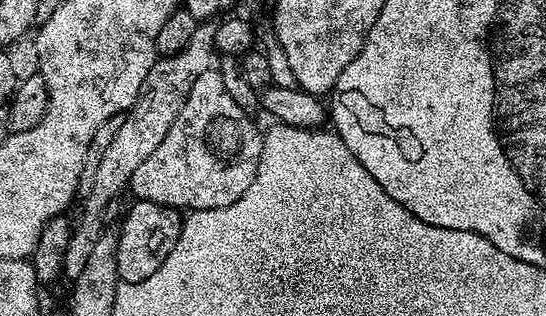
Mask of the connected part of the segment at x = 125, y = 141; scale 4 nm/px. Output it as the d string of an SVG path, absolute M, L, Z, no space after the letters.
M212 20L201 21L194 30L190 42L179 54L159 57L146 74L138 98L123 115L122 126L119 127L110 146L103 152L103 158L98 164L97 177L94 178L94 188L90 190L90 194L82 197L84 209L80 212L80 221L78 219L75 221L70 246L66 248L64 255L64 276L69 281L76 280L78 274L82 274L90 254L94 254L98 238L106 231L106 212L112 199L129 187L134 171L146 162L169 133L169 128L181 112L194 82L202 74L211 71L216 60L213 46L214 35L217 33L216 25L217 23Z

